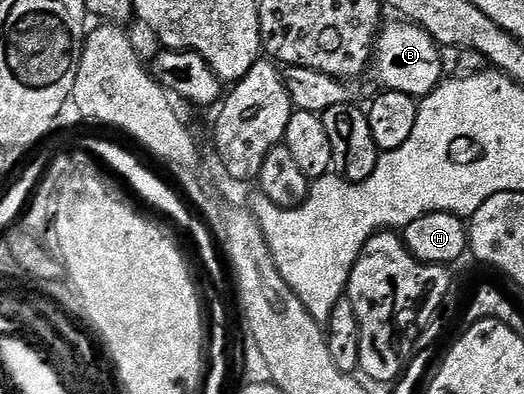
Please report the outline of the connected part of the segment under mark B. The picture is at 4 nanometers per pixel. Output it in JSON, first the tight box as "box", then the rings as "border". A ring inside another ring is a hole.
{"box":[374,22,445,98],"border":[[[411,22],[392,24],[379,33],[374,45],[374,68],[385,89],[401,92],[413,98],[429,96],[445,79],[444,64],[440,61],[441,45],[425,28]]]}

